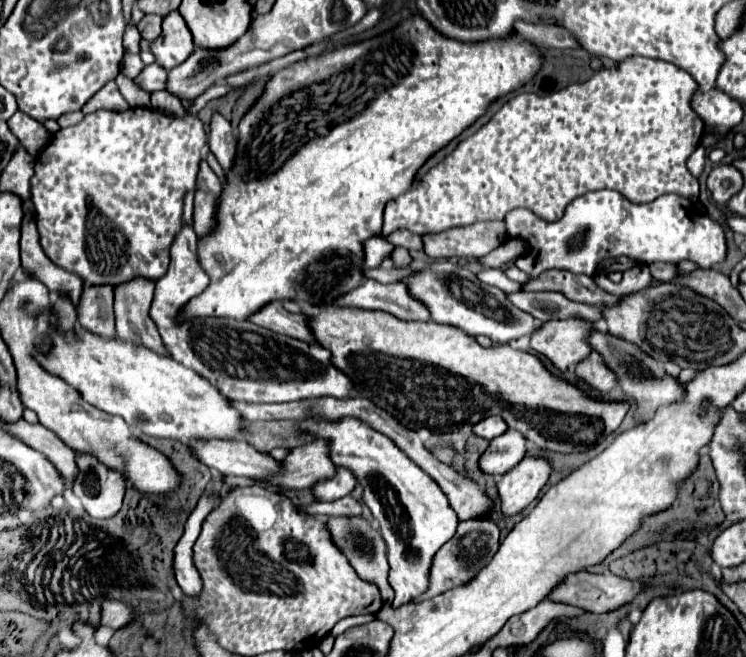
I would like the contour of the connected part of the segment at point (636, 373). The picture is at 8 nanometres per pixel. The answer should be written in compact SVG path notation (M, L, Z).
M592 329L592 335L588 335L588 343L590 343L592 351L600 353L606 367L610 367L610 371L614 371L614 375L618 377L620 389L636 401L636 411L634 411L636 423L652 417L658 407L678 403L680 397L686 395L686 383L668 375L664 371L664 367L654 357L646 355L646 351L640 351L640 347L636 347L636 343L628 343L626 339L620 339L616 335L612 335L608 331L600 331L600 329Z

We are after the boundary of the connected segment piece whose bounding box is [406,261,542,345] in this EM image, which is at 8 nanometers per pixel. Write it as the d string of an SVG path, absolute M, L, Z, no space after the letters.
M452 261L428 263L420 267L420 271L416 271L412 277L408 277L406 283L410 293L430 309L432 321L458 327L474 337L488 335L496 345L506 345L512 339L532 335L532 331L542 325L530 313L514 307L504 291L482 283L470 269Z

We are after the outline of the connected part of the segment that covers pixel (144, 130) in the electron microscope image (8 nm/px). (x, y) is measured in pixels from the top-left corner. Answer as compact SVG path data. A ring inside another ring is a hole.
M146 107L126 109L126 111L100 109L100 111L84 115L84 119L78 125L72 125L68 129L60 129L58 133L54 133L50 143L38 155L36 167L34 167L36 175L30 181L32 201L36 205L36 225L38 225L38 233L40 233L40 243L42 243L44 253L48 255L48 259L70 273L78 273L84 281L88 281L92 285L98 285L98 283L118 285L118 283L124 283L124 281L140 275L142 271L150 279L160 279L168 269L170 245L174 241L174 235L180 229L180 223L182 223L182 197L186 191L194 189L198 163L202 159L204 145L206 145L206 131L204 131L204 125L198 117L188 115L184 119L178 119L178 117L170 117L166 113L160 113L156 109L146 109Z

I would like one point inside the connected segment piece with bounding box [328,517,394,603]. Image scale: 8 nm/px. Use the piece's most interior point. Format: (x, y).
(359, 541)

